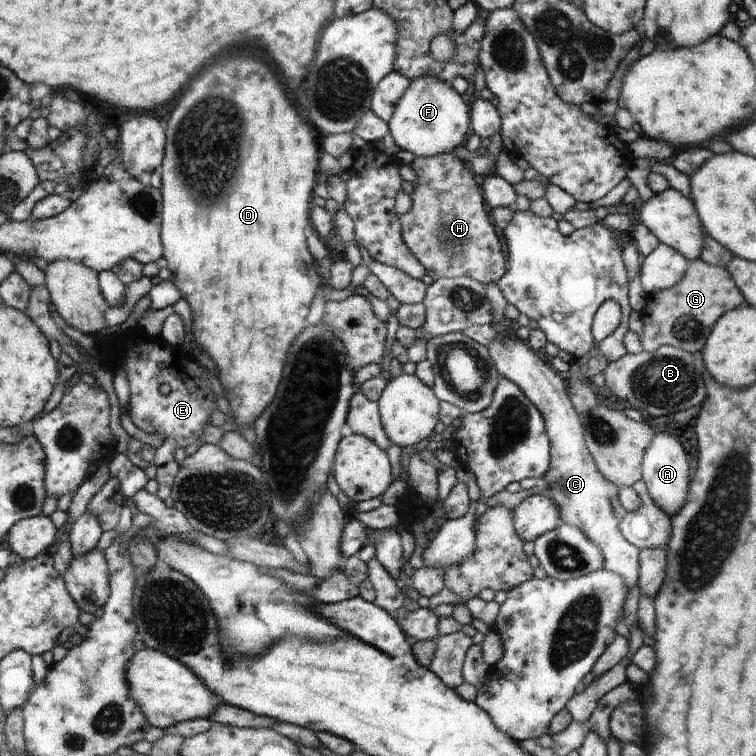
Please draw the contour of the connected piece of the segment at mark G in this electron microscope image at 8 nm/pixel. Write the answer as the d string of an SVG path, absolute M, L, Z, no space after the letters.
M702 259L690 261L686 276L678 284L662 292L651 293L648 297L638 317L644 324L644 330L639 335L640 342L644 351L649 353L660 346L673 346L690 354L703 352L706 339L722 314L726 314L730 306L738 308L744 302L727 267L711 265Z

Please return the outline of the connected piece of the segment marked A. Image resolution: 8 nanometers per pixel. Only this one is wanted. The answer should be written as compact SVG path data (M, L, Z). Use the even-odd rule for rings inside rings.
M663 430L662 433L658 433L658 436L654 436L652 444L644 454L643 480L654 504L670 519L684 508L684 502L687 501L687 494L690 492L688 470L690 468L688 468L686 452L682 450L680 442L668 436L668 433L663 433Z

